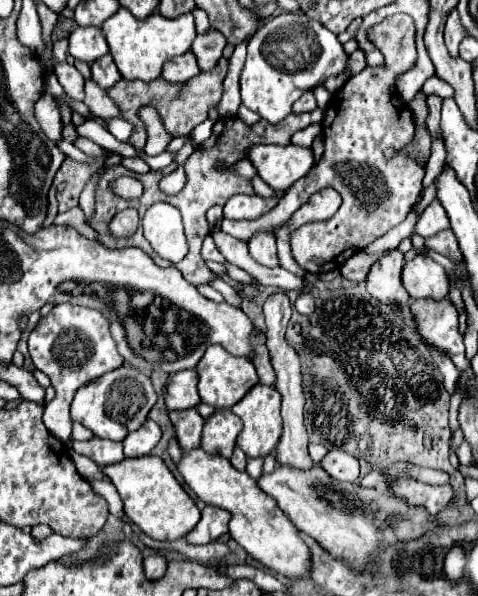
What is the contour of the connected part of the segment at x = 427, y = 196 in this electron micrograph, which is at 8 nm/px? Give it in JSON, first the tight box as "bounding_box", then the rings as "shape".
{"bounding_box":[415,183,436,215],"shape":[[[433,183],[432,185],[423,190],[420,201],[415,205],[415,210],[417,214],[421,215],[426,206],[428,206],[428,204],[430,204],[430,202],[432,202],[432,200],[436,198],[436,184]]]}

